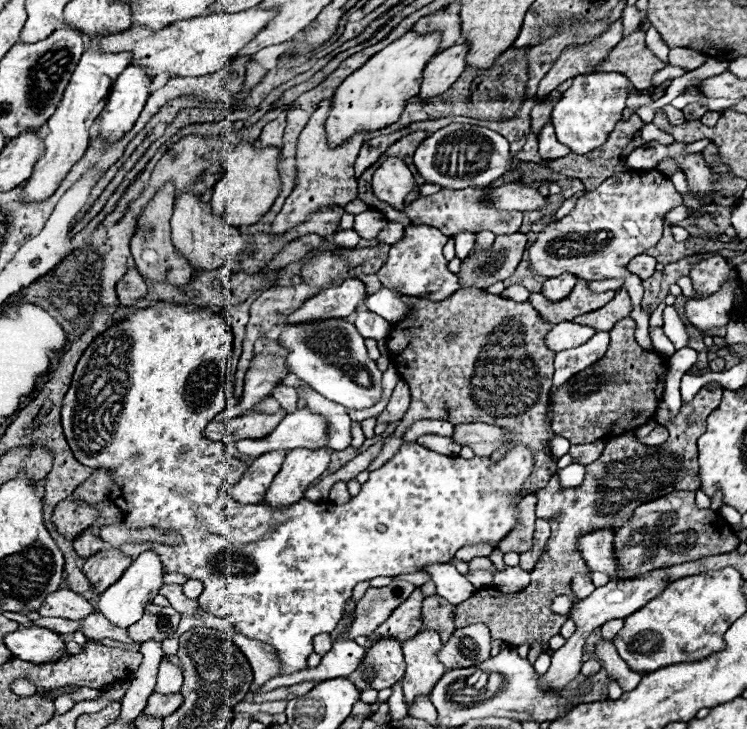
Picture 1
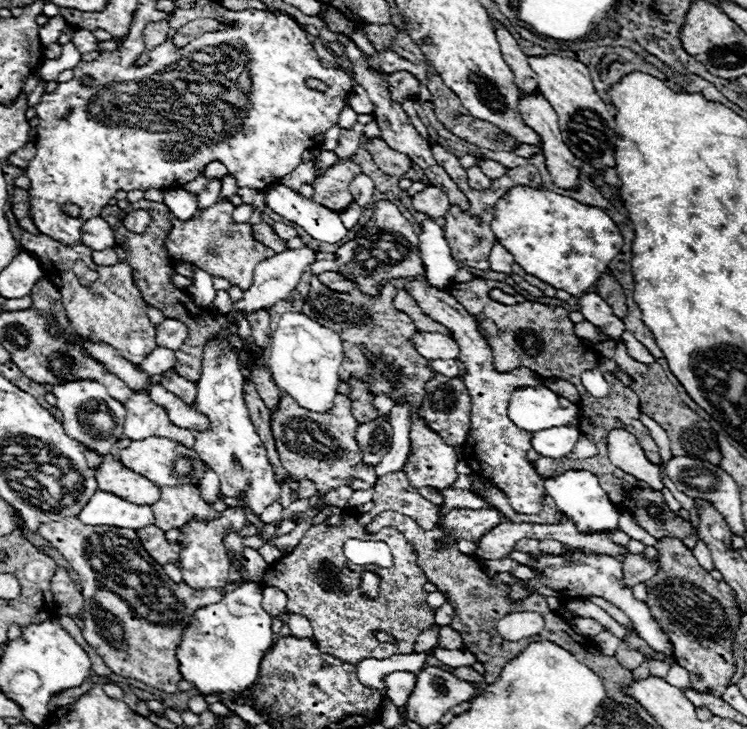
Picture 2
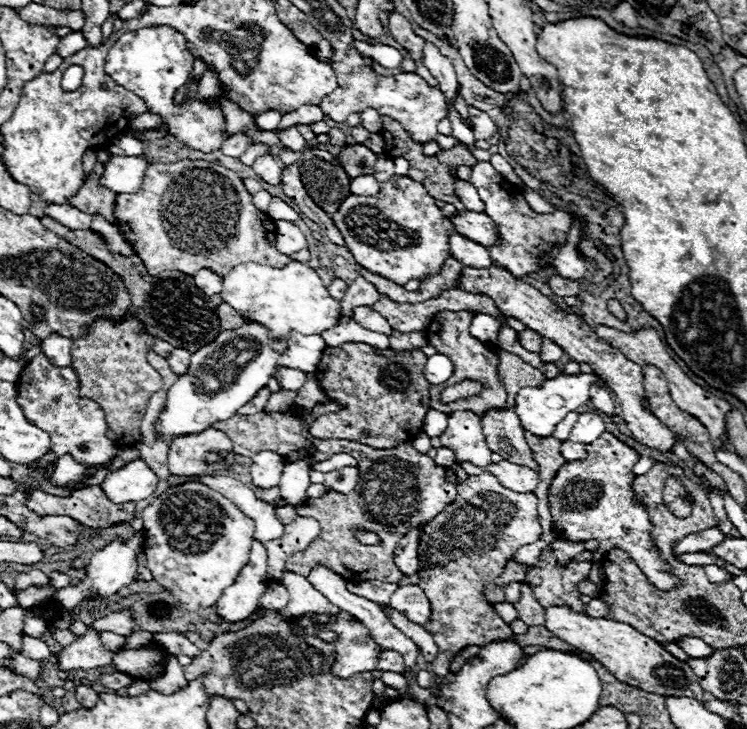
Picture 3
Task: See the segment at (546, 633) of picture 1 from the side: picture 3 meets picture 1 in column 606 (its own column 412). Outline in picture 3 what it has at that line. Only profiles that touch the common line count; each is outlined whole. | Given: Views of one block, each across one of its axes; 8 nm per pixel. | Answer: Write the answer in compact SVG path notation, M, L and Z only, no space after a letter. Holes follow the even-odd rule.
M312 440L312 450L296 450L284 456L286 462L324 462L326 458L346 452L356 458L358 470L362 472L358 486L350 494L322 496L320 504L300 504L296 514L312 516L320 522L320 536L310 544L310 548L294 552L286 561L286 569L298 574L310 572L310 564L326 564L346 580L380 580L380 582L398 582L404 574L394 566L394 550L398 540L412 528L432 520L456 498L456 486L446 480L446 468L438 466L432 458L418 452L414 444L402 442L396 448L376 450L372 446L340 440L340 446L330 446L328 440ZM364 528L378 532L382 538L376 546L362 546L354 538L354 530Z

